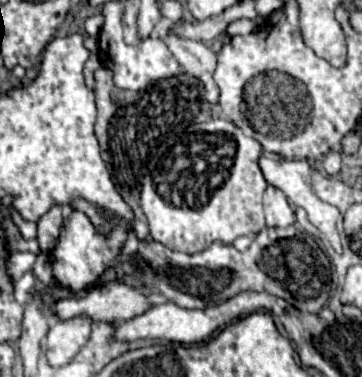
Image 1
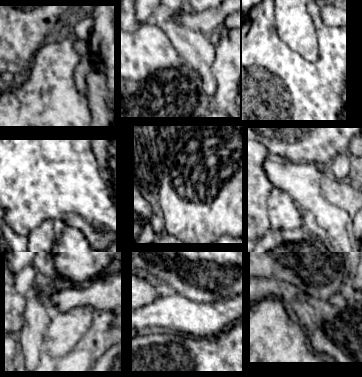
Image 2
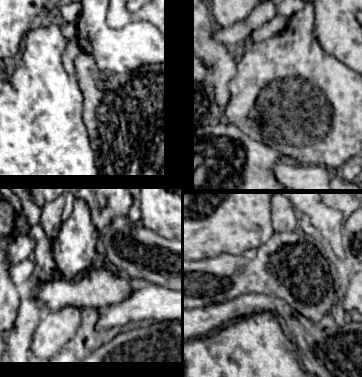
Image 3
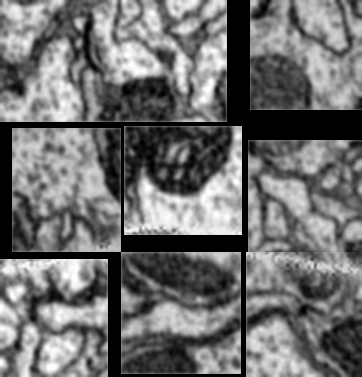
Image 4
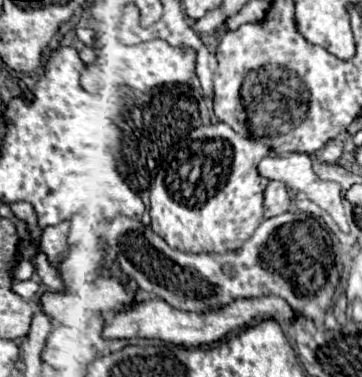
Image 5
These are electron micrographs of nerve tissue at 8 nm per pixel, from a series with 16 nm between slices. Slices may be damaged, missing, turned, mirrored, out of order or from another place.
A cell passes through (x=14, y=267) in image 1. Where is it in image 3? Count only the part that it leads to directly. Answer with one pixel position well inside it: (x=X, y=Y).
(x=21, y=248)

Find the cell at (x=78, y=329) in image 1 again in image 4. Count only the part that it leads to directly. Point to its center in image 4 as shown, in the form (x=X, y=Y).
(x=58, y=351)

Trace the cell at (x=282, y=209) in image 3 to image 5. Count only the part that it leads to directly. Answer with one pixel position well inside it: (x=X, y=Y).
(x=277, y=204)

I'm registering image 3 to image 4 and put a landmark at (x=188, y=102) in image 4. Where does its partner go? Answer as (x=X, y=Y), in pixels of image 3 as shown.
(x=223, y=110)

